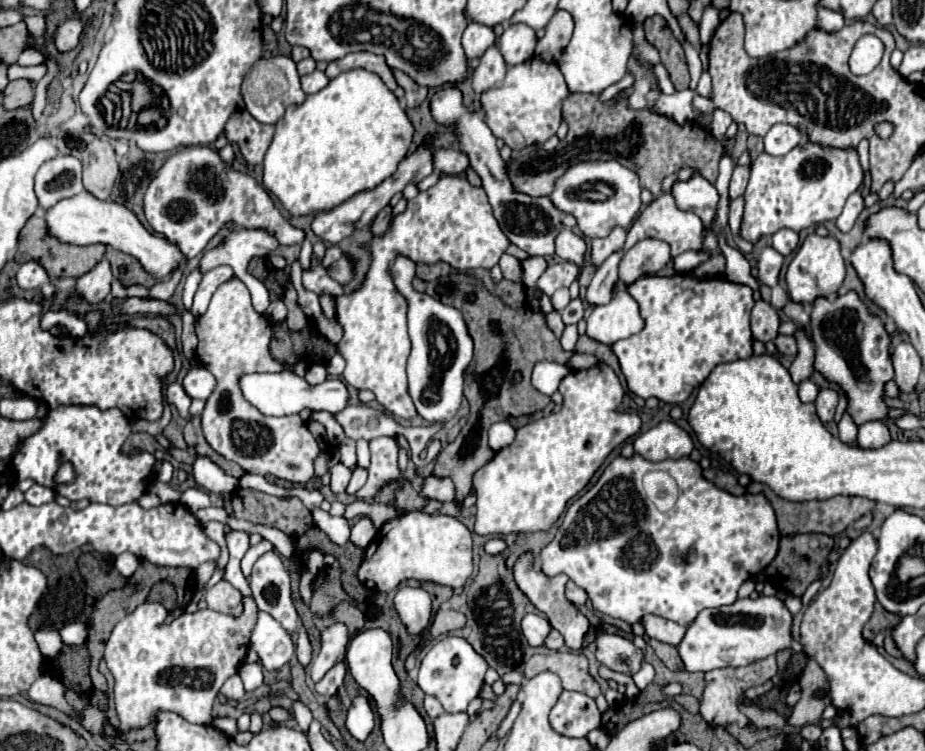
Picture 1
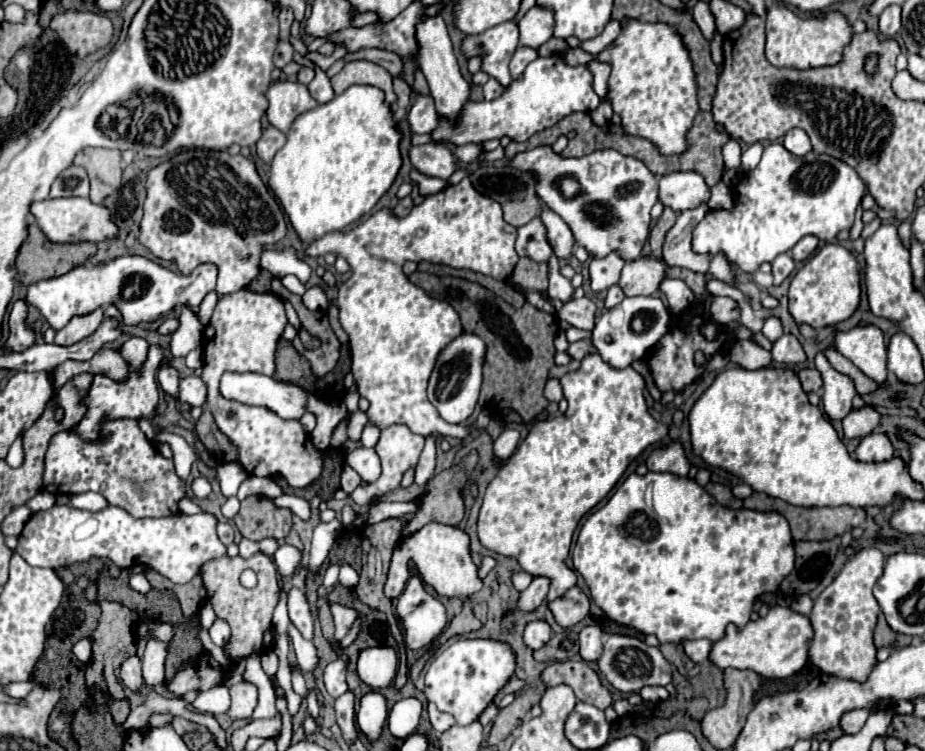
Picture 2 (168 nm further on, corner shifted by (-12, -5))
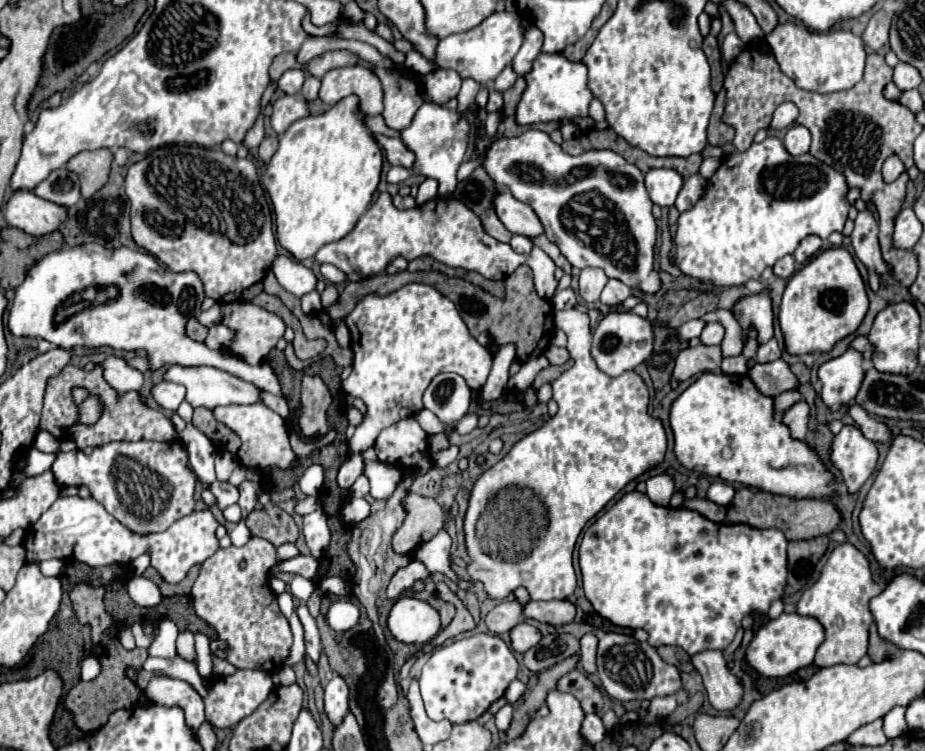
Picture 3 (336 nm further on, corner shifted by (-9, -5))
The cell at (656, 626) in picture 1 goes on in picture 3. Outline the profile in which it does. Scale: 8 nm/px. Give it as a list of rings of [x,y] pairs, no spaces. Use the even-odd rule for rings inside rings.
[[[707,649],[707,651],[695,653],[691,661],[693,661],[693,667],[701,673],[703,685],[707,689],[707,697],[715,709],[725,711],[739,705],[743,687],[739,685],[735,675],[727,669],[727,663],[721,651]]]

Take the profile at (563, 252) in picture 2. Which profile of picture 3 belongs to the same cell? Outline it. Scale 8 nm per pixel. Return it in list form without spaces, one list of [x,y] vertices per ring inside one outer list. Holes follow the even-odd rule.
[[[503,189],[495,197],[495,211],[499,213],[499,219],[511,233],[527,235],[531,239],[545,233],[537,213],[523,201],[517,201],[507,189]]]

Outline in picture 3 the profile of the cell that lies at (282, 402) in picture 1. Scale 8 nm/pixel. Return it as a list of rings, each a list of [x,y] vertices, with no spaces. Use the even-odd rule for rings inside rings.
[[[173,365],[167,373],[165,373],[167,381],[173,383],[181,383],[187,387],[187,401],[193,407],[207,407],[207,409],[215,409],[219,405],[251,405],[251,403],[259,403],[261,401],[261,393],[263,389],[257,387],[255,383],[243,381],[227,371],[215,369],[215,367],[183,367],[183,365]]]

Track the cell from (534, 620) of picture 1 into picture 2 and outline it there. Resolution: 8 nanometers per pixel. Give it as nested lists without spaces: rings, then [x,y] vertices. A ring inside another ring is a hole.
[[[532,621],[524,629],[524,641],[530,649],[540,649],[550,641],[550,637],[552,637],[552,631],[546,621]]]

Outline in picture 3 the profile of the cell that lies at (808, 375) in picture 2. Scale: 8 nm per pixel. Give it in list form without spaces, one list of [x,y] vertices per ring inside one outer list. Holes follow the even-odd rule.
[[[799,387],[789,389],[789,391],[785,391],[785,393],[781,393],[781,395],[775,397],[775,411],[777,411],[777,413],[783,413],[783,411],[787,411],[787,409],[789,409],[793,403],[797,403],[797,401],[801,401],[801,391],[799,391]]]

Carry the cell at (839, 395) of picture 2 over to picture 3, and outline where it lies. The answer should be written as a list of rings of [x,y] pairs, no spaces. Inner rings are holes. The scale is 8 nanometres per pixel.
[[[847,349],[843,355],[825,361],[819,367],[821,399],[831,411],[839,411],[843,405],[855,399],[863,381],[863,357],[859,351]]]

